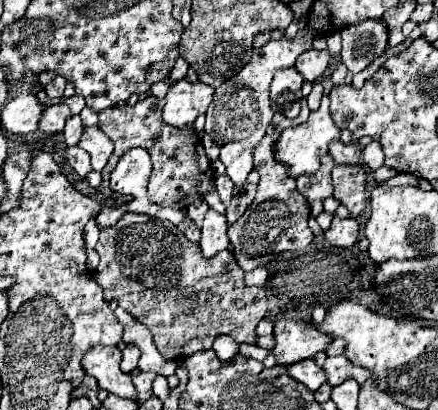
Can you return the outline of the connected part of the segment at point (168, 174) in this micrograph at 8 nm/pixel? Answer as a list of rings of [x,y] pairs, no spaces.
[[[147,96],[147,98],[139,100],[135,106],[123,106],[123,108],[113,106],[113,108],[105,108],[98,113],[98,127],[115,144],[115,150],[113,150],[109,162],[101,172],[103,182],[97,188],[105,198],[111,198],[119,204],[127,204],[131,200],[129,196],[121,196],[121,194],[115,194],[113,190],[109,190],[109,172],[115,168],[117,158],[133,146],[145,148],[153,160],[153,174],[150,175],[148,183],[148,198],[152,203],[185,210],[187,206],[191,206],[195,202],[203,202],[205,196],[209,192],[213,192],[215,172],[203,152],[203,144],[201,144],[197,132],[191,130],[189,126],[175,128],[175,126],[165,124],[161,120],[161,110],[163,110],[163,102],[155,96]]]

